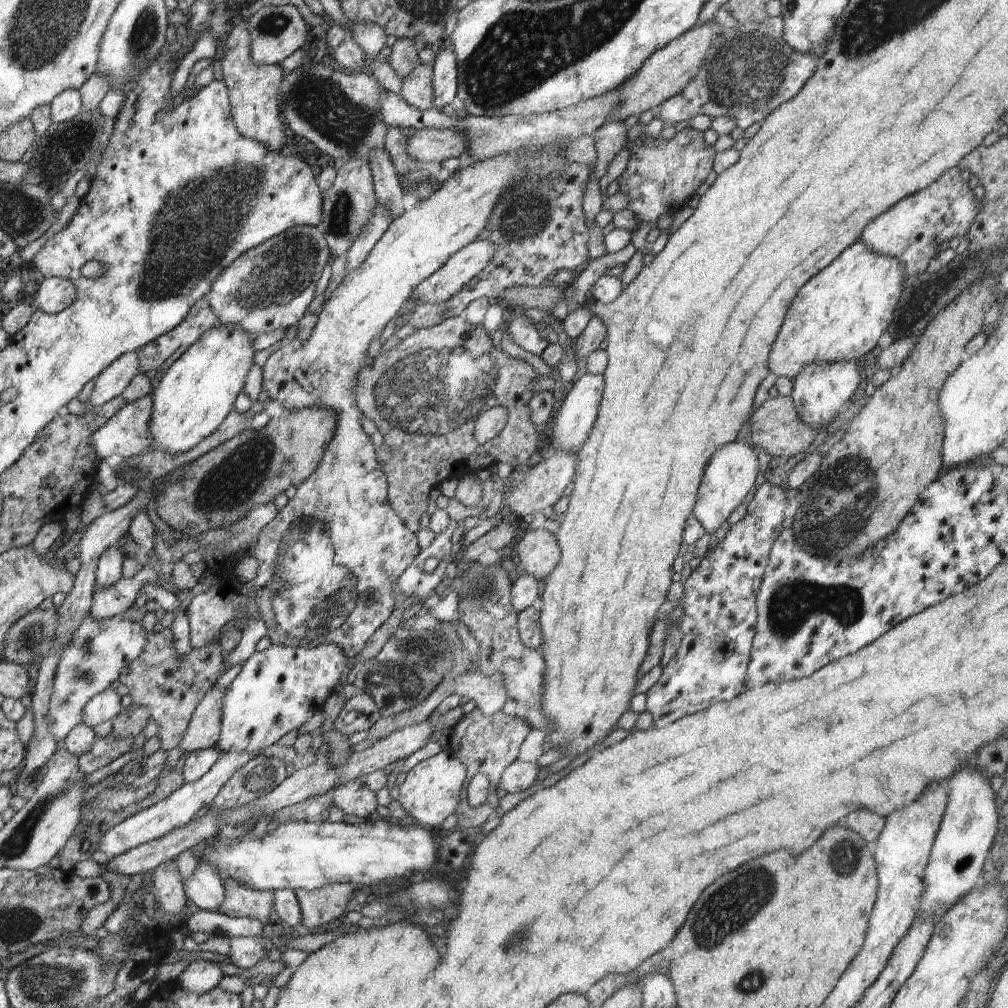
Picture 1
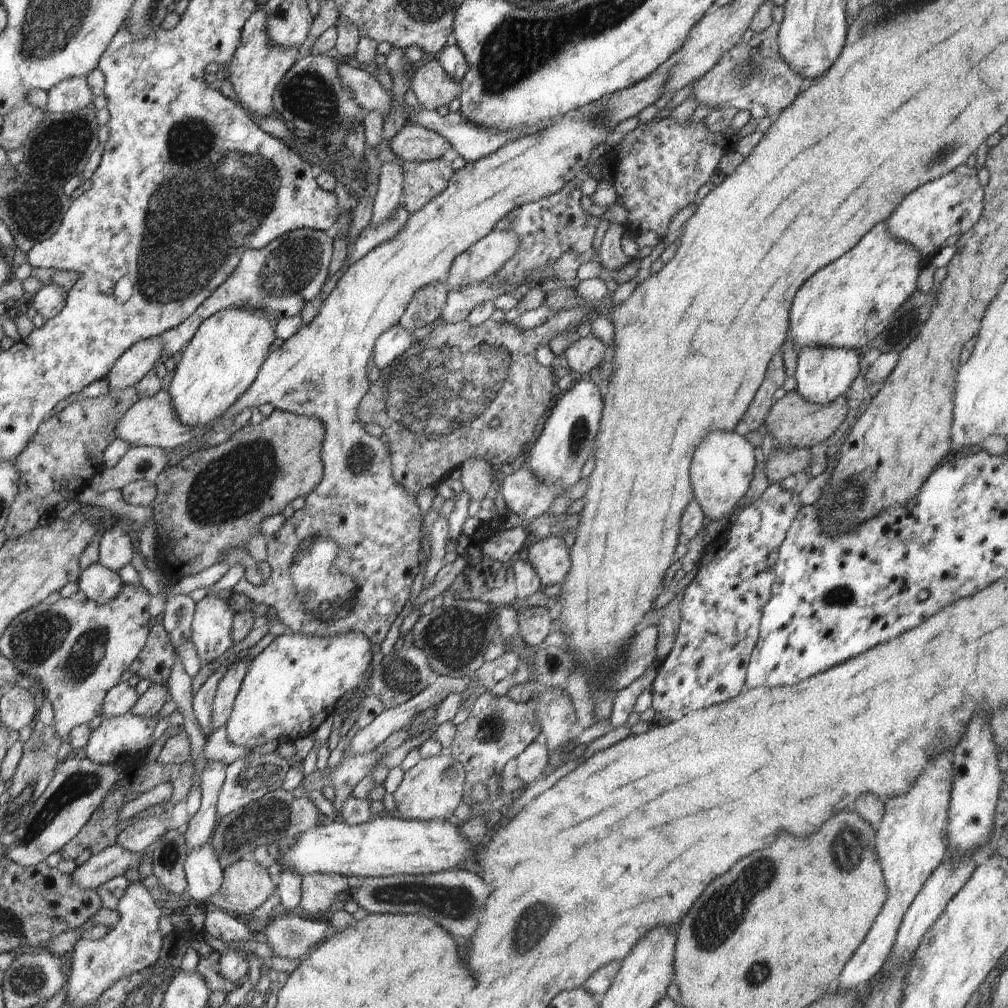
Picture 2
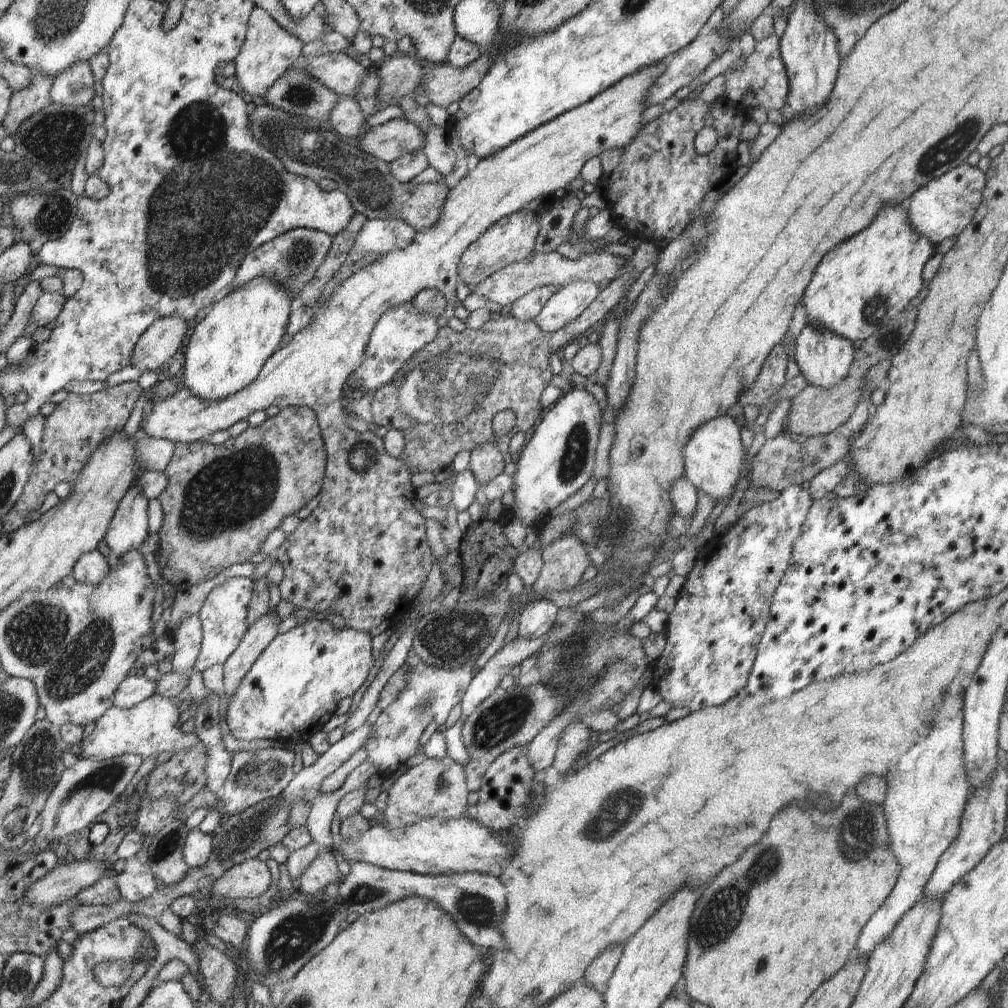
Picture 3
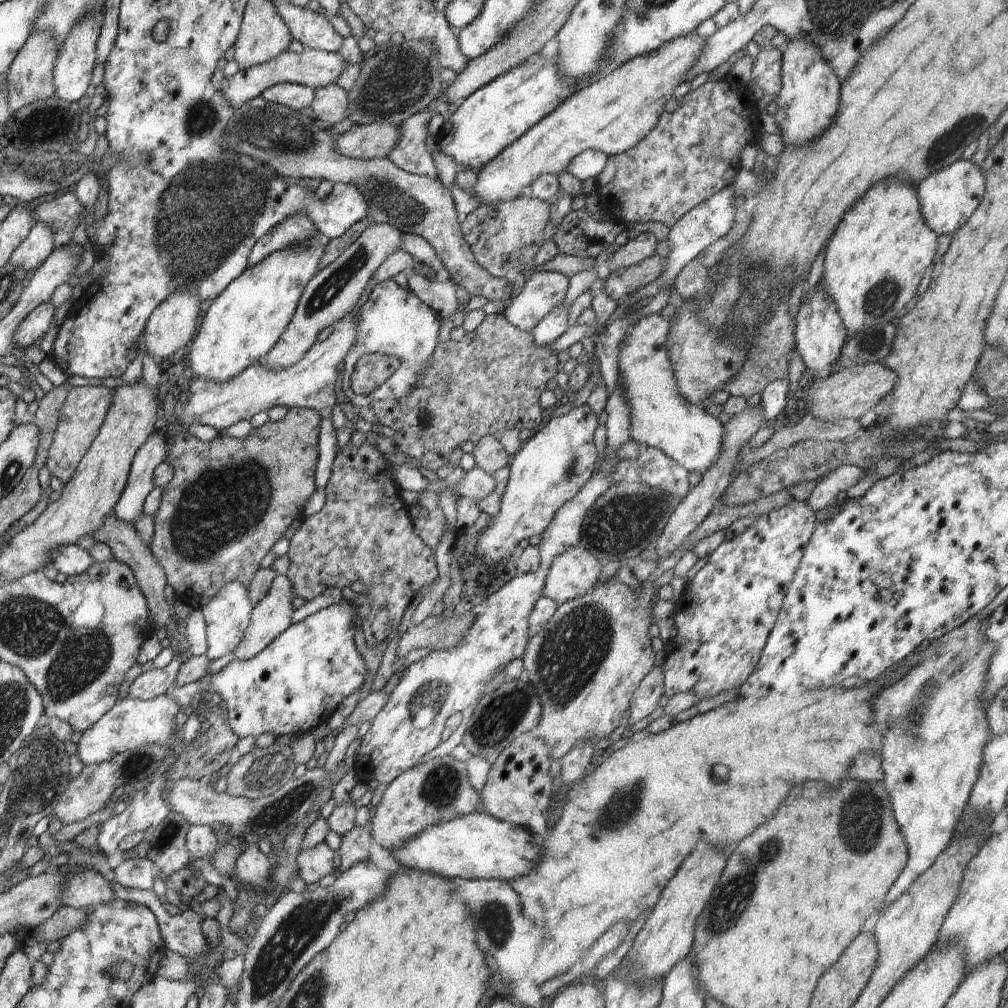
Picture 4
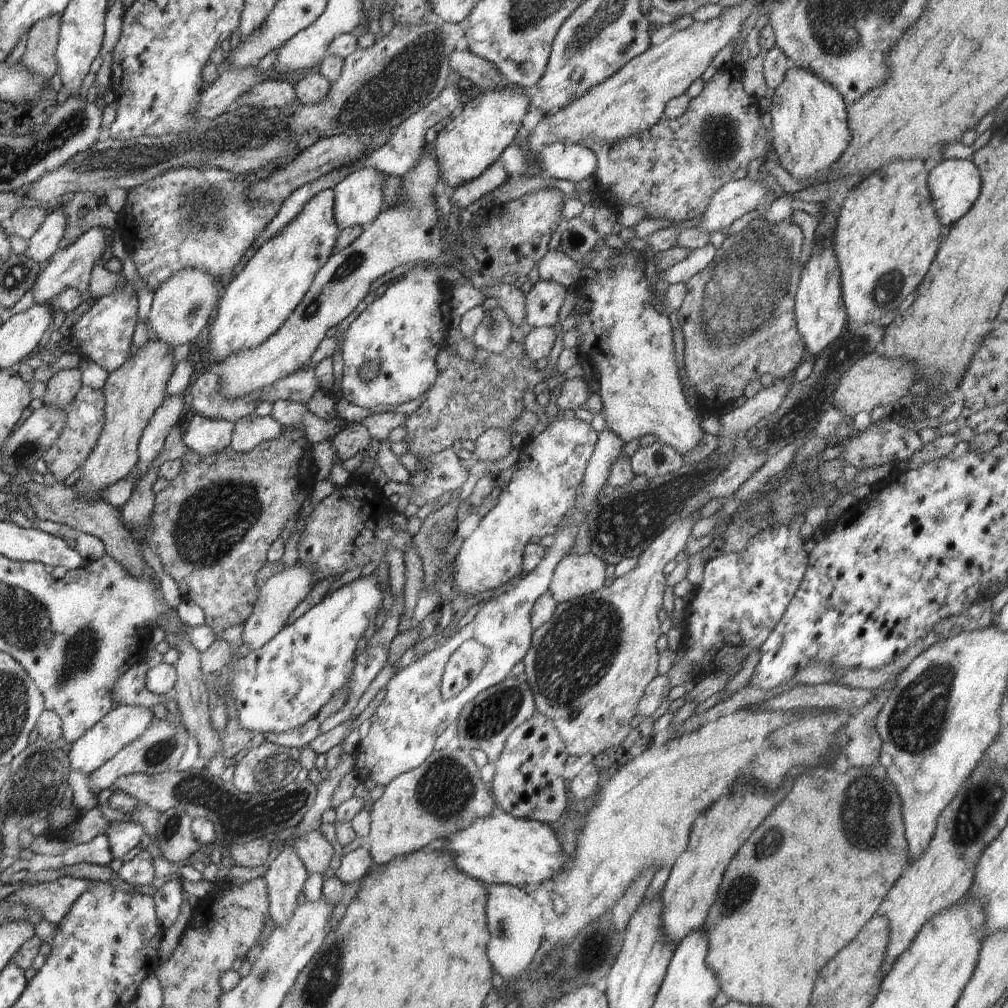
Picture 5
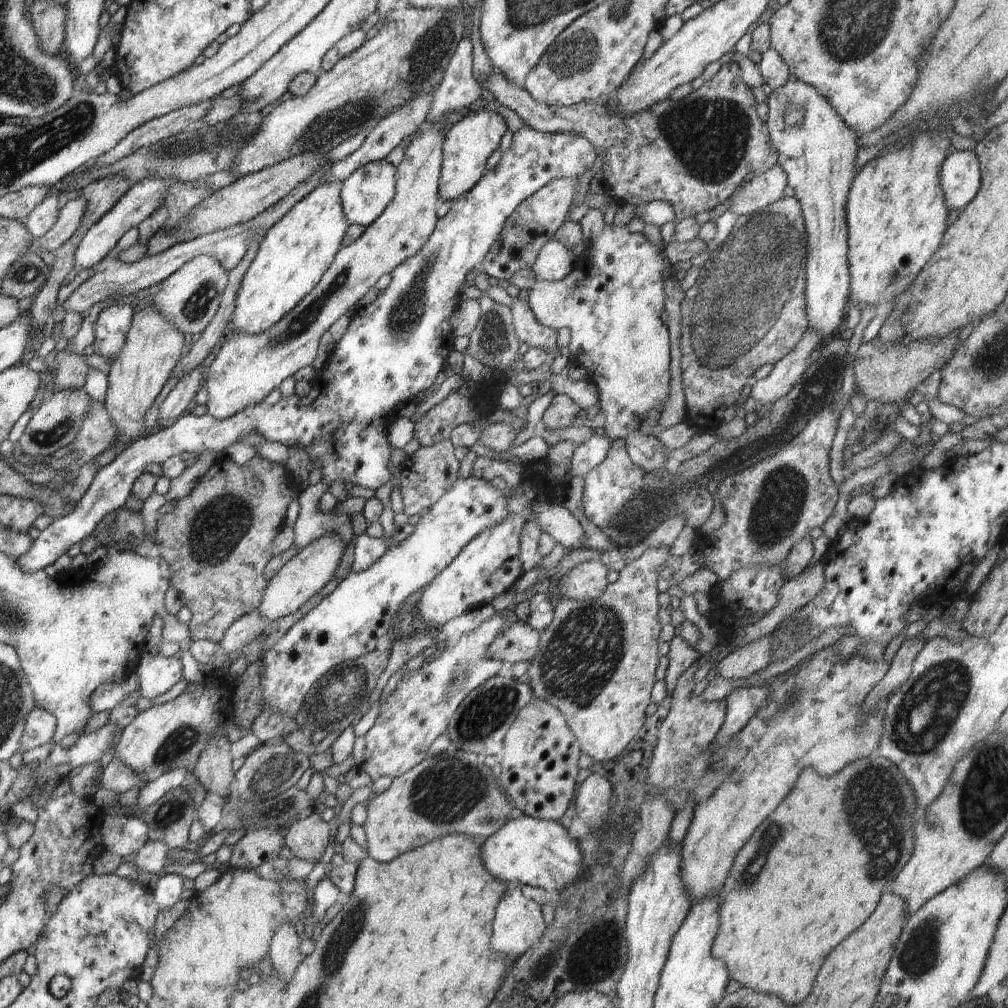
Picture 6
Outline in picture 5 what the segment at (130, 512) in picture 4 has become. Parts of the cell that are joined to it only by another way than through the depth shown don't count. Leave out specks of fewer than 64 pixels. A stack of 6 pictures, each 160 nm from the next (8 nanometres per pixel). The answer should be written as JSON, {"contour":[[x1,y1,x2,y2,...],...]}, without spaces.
{"contour":[[184,394,167,395,163,403,155,410,139,440,139,474,137,480,150,468,152,461,163,449,170,429,176,423,184,423,184,414,188,409,184,403]]}

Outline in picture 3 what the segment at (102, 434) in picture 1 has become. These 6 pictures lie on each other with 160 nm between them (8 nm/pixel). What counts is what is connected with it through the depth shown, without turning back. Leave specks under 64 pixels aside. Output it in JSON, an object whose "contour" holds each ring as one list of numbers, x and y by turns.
{"contour":[[665,63,626,76,608,90,594,96,592,100,577,108,568,110,541,125,533,132,522,136,504,150,487,158,480,158,474,170,464,178,452,181,444,206,440,208,440,218,436,224,416,231,412,244,401,250,381,254,374,262,352,274,339,284,332,296,322,302,320,309,314,312,310,326,292,336,290,344,278,350,268,358,260,374,247,388,224,400,200,400,192,395,188,388,170,394,166,399,153,402,149,414,143,414,140,428,146,436,170,440,174,444,192,444,207,440,215,432,228,430,234,424,247,420,251,414,270,407,286,409,290,407,310,408,317,416,322,440,326,452,325,476,318,507,311,516,303,520,298,528,286,535,286,540,272,556,283,569,280,599,294,604,295,608,305,608,316,613,331,612,344,618,351,629,368,632,376,637,397,626,405,620,414,608,416,593,422,589,432,570,434,556,427,542,425,518,414,506,417,499,412,487,411,472,400,459,392,458,384,447,383,438,378,438,370,431,356,432,346,420,346,410,342,406,343,390,351,375,366,360,366,344,380,316,388,308,402,306,411,302,423,289,435,289,445,296,447,304,456,306,455,317,466,321,469,311,464,308,456,296,458,285,458,262,466,248,476,242,492,224,498,223,506,216,524,209,534,199,549,196,560,189,570,188,570,182,581,175,584,164,602,152,612,148,624,149,642,126,644,98,648,95,654,78,664,68]]}

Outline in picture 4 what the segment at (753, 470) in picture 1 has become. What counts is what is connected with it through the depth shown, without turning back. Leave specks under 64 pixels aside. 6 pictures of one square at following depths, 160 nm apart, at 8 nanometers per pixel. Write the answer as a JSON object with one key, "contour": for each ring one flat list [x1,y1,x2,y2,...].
{"contour":[[650,313,642,316,639,321,629,326,624,337,619,343,618,372,625,401,630,413,630,436,640,444,660,449,664,454,672,457,687,472,700,472,704,474,720,454,723,446,723,424,720,419,706,413,704,406,689,403,680,394,677,380,674,380,674,372,666,350,666,339,669,333,669,320,664,319,659,313]]}

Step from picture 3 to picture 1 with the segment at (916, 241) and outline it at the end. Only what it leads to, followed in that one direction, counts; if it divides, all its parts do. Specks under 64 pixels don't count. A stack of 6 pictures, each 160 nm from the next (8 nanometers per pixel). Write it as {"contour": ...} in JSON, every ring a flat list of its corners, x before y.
{"contour":[[862,240,818,272,790,304,770,354,770,372,794,380,808,364,856,361,877,346,894,319,902,294,904,268,890,256,872,252]]}

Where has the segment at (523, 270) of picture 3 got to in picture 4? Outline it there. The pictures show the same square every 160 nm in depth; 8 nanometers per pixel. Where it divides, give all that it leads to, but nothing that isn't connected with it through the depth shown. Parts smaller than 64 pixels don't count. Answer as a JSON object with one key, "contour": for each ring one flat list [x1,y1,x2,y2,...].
{"contour":[[634,233,627,244,622,245,610,257,610,271,638,264,656,254,657,242,652,233]]}

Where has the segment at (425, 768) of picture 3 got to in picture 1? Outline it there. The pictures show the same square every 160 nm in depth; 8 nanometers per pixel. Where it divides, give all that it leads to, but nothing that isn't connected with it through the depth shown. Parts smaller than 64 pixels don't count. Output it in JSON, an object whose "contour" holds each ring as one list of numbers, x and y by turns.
{"contour":[[442,751,410,767,406,773,406,780,400,786,397,802,417,824,437,831,448,816,456,813,460,802,460,792,467,780,467,769,456,756,449,755,448,751]]}

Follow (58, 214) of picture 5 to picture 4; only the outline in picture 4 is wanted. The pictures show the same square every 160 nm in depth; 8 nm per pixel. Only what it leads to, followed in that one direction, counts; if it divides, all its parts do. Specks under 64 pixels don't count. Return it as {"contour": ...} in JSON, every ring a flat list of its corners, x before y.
{"contour":[[36,220,26,240,14,249,9,262,31,273,52,254,55,248,53,230,42,221]]}

